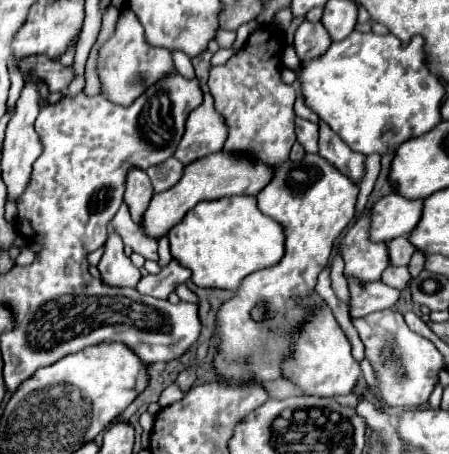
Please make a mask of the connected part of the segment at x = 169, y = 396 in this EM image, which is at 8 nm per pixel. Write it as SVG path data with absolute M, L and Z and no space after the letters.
M172 383L170 387L166 387L164 391L162 391L162 395L160 395L160 407L166 407L166 405L172 405L172 403L176 403L176 401L180 401L184 397L184 391L176 385L176 383Z

